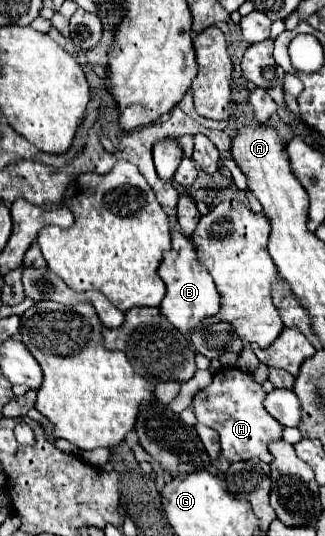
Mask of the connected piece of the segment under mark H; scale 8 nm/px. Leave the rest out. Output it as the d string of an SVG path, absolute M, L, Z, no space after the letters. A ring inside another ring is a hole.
M228 367L228 369L220 369L218 373L214 373L212 383L204 389L200 389L194 397L192 397L192 411L196 415L198 421L202 421L204 425L212 427L218 431L220 441L222 441L222 457L218 457L214 463L214 467L218 467L218 471L226 471L230 463L234 461L248 461L258 457L264 463L272 461L272 455L268 451L268 441L270 439L280 439L282 437L282 425L268 415L268 411L264 409L262 401L264 401L266 393L262 391L262 385L256 383L252 379L250 373L240 371L236 367Z

